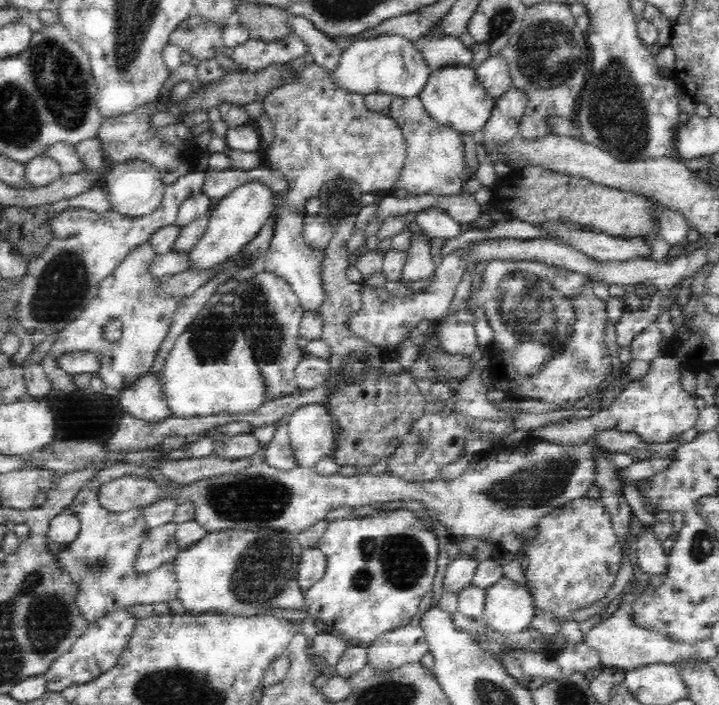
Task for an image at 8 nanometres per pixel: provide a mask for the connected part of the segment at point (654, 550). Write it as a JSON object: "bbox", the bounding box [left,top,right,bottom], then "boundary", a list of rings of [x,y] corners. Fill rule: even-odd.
{"bbox":[636,533,670,582],"boundary":[[[654,533],[639,535],[636,539],[638,567],[649,580],[665,582],[670,575],[669,556]]]}

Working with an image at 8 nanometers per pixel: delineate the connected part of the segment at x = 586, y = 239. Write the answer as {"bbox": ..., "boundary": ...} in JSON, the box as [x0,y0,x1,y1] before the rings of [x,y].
{"bbox":[531,218,651,264],"boundary":[[[542,218],[538,222],[531,222],[531,224],[538,230],[538,236],[546,236],[546,234],[553,233],[552,239],[558,243],[564,243],[572,250],[588,256],[590,260],[598,264],[606,264],[606,262],[616,262],[620,260],[628,260],[628,258],[646,258],[649,259],[651,248],[643,238],[632,237],[615,237],[597,230],[594,226],[589,226],[584,222],[577,222],[576,220],[552,220],[551,218]]]}

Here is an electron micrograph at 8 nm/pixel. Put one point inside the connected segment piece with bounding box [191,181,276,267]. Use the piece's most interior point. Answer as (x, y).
(237, 217)

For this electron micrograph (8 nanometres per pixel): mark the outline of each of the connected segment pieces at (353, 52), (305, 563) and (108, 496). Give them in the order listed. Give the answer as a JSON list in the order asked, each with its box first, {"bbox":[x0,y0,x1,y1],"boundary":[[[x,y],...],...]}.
[{"bbox":[335,31,429,96],"boundary":[[[390,31],[360,36],[342,52],[342,64],[335,78],[341,86],[355,92],[382,90],[402,96],[414,96],[428,78],[429,66],[422,51],[408,37]]]},{"bbox":[298,547,329,592],"boundary":[[[304,547],[299,562],[298,583],[305,592],[325,578],[329,568],[328,555],[320,547]]]},{"bbox":[100,476,159,511],"boundary":[[[128,476],[104,486],[100,492],[100,503],[112,511],[128,510],[131,506],[156,502],[158,493],[159,488],[154,488],[151,482]]]}]

